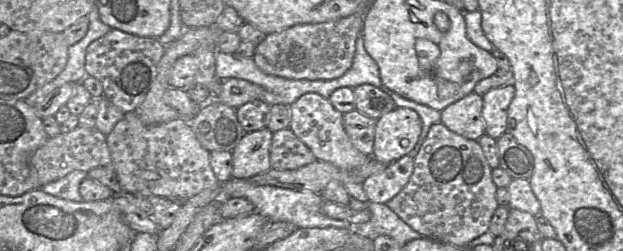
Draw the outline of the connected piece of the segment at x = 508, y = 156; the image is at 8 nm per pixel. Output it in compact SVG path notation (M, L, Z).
M509 133L497 139L499 167L512 179L530 180L533 173L533 157L528 149L521 145Z

